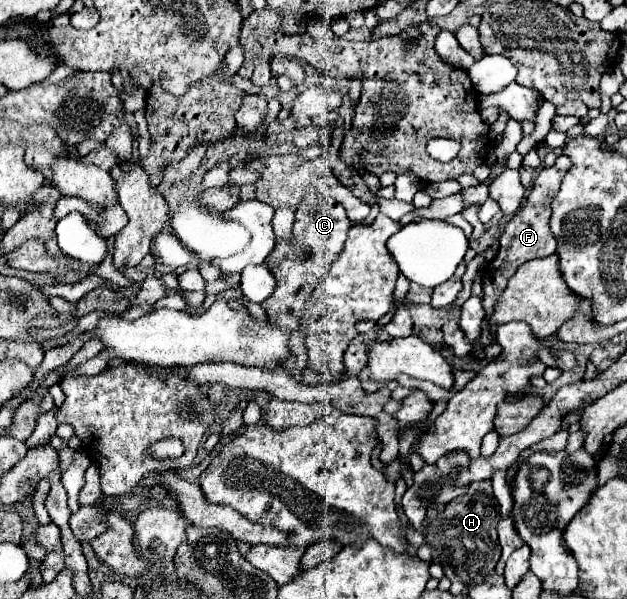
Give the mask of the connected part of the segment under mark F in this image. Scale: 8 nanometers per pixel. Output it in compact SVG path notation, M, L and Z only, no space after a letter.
M559 155L551 167L543 167L533 181L533 187L527 195L523 209L507 223L503 235L499 237L501 249L495 255L495 259L485 267L485 271L481 275L483 277L483 309L485 309L485 313L491 313L491 305L495 305L495 297L499 297L499 293L507 287L509 277L515 275L515 271L523 263L527 263L531 259L543 259L543 257L549 257L551 253L555 253L555 239L551 237L551 229L549 229L551 199L559 191L559 183L563 179L563 173L567 173L569 167L571 167L571 161L563 155Z

